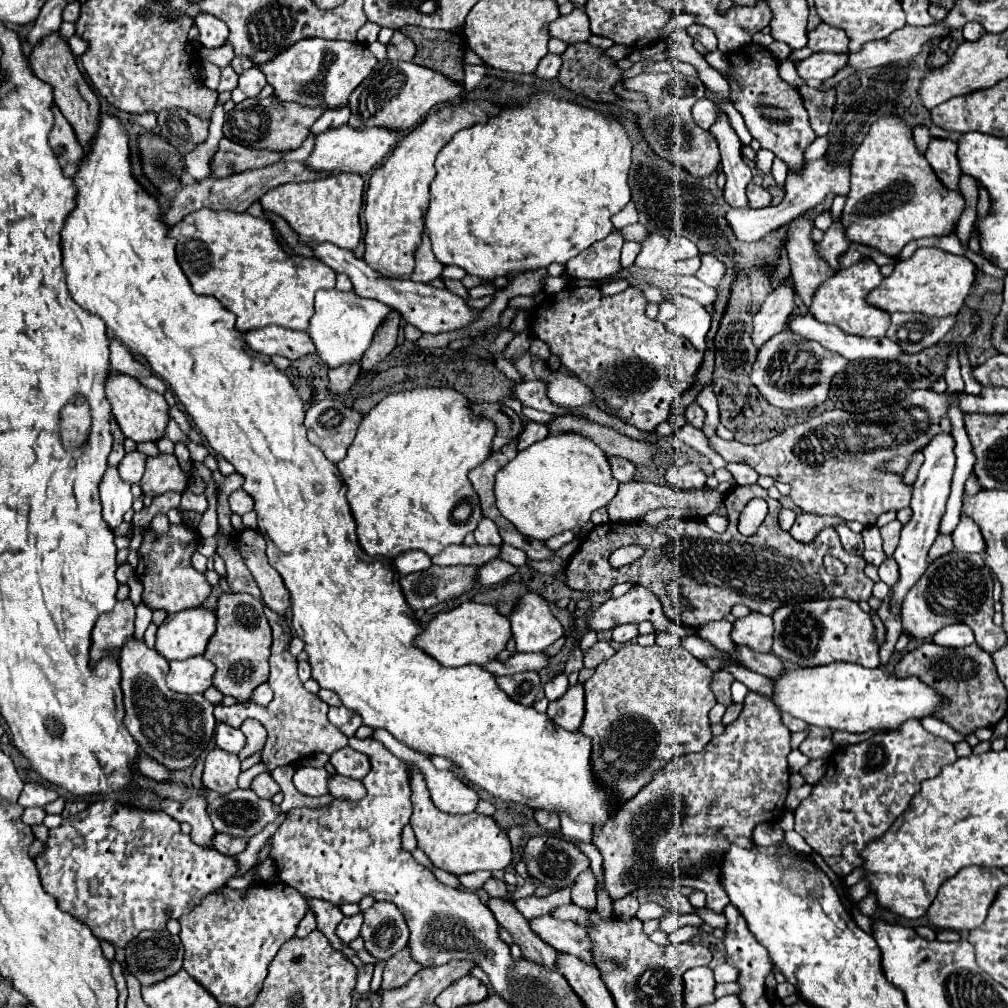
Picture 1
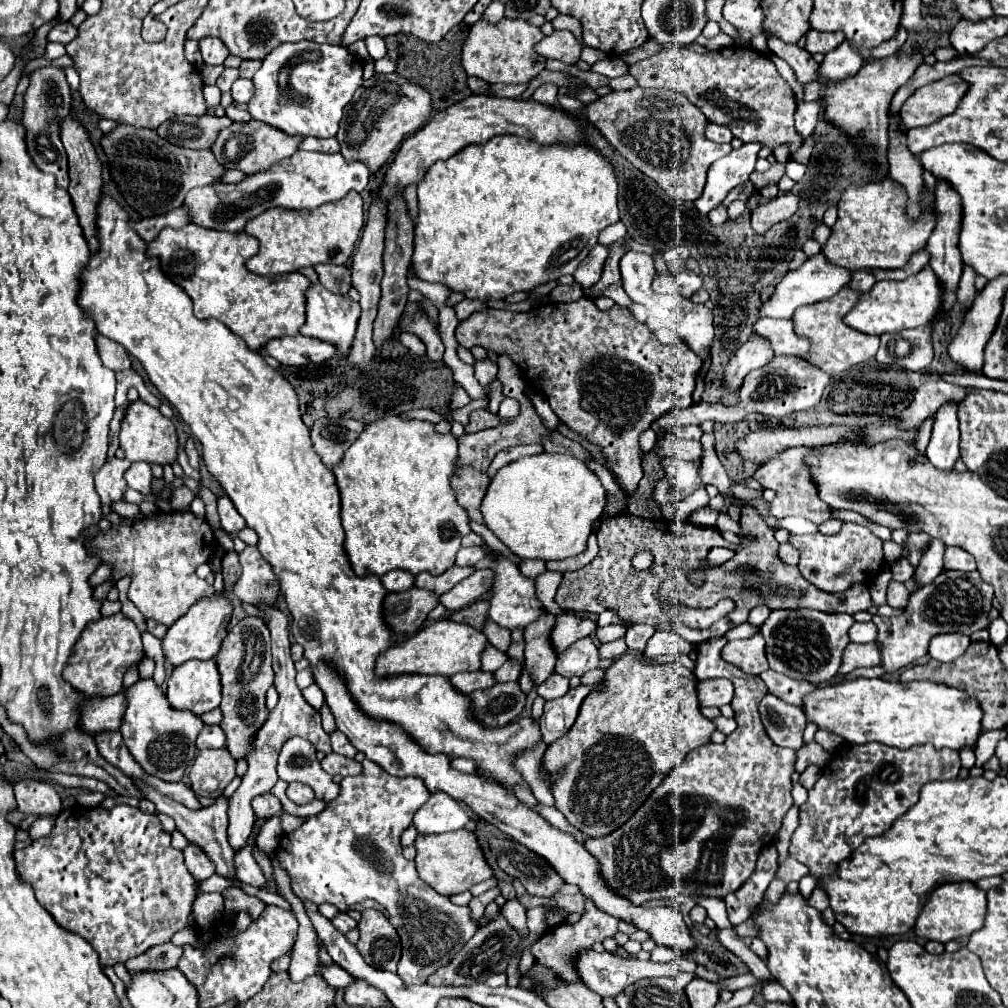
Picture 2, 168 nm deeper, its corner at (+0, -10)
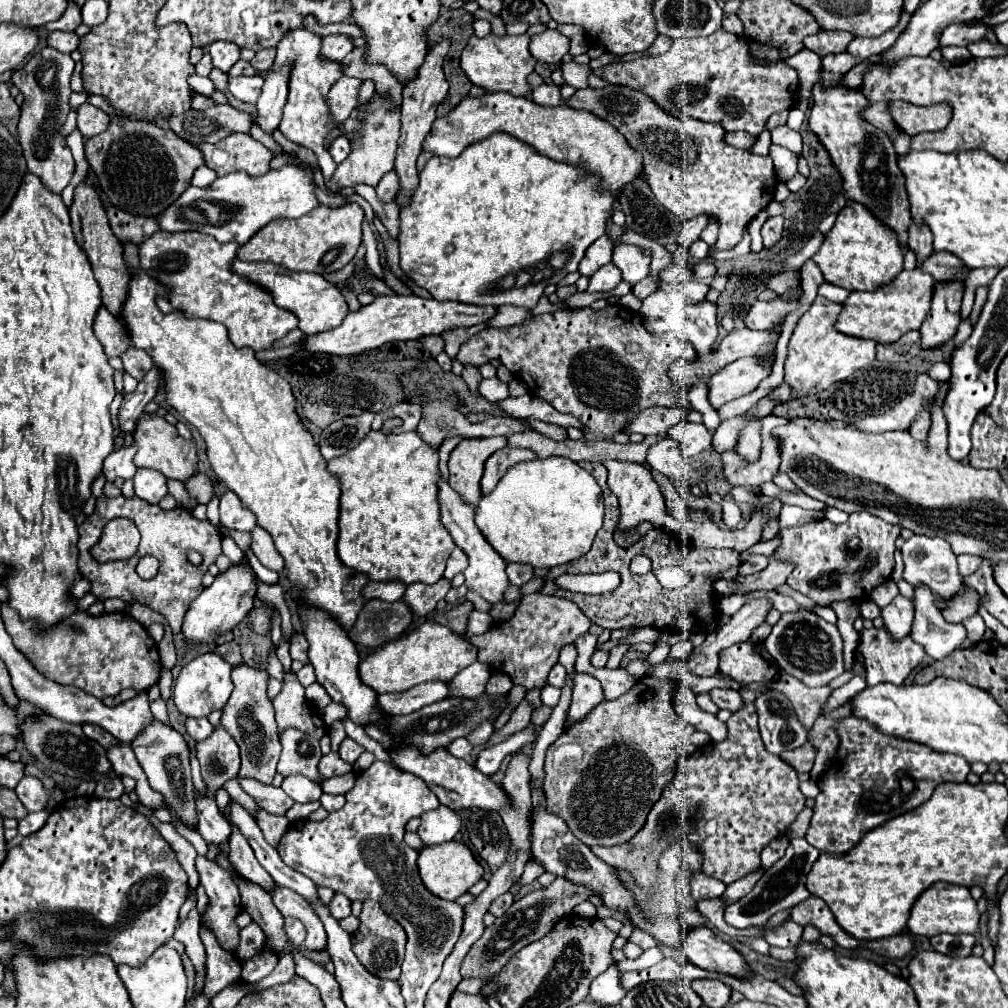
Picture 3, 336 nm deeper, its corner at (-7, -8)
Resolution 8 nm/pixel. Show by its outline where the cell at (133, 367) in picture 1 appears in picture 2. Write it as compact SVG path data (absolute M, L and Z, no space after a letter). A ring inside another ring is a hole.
M97 332L95 336L95 342L97 342L97 352L101 356L101 362L111 368L113 372L119 372L119 370L125 370L125 368L131 368L131 358L127 354L127 350L115 342L115 340L109 340L105 338L103 334Z

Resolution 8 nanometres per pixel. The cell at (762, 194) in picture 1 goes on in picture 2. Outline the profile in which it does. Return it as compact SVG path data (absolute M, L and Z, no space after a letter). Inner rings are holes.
M781 194L767 204L761 204L753 214L751 214L751 228L757 234L767 232L775 222L781 222L785 218L791 218L793 212L797 210L797 196L793 194Z

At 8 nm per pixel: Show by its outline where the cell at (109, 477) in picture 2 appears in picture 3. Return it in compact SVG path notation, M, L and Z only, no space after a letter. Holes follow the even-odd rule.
M130 446L130 448L120 448L120 450L114 450L106 460L104 460L104 476L108 482L114 482L114 480L128 480L136 474L136 466L132 462L136 454L136 446Z

